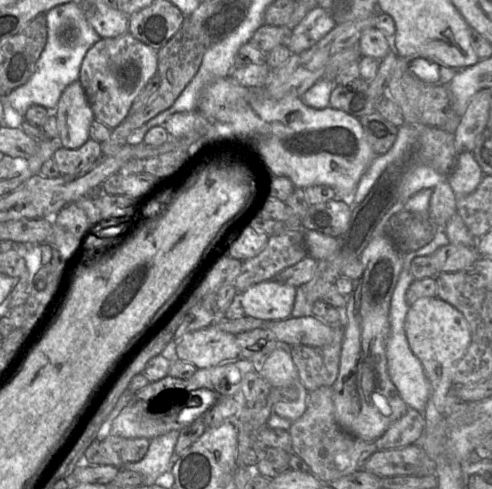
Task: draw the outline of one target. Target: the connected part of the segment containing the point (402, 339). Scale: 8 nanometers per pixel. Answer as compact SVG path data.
M438 228L438 230L434 234L433 239L428 244L417 250L403 253L404 267L399 276L390 302L390 334L386 342L388 373L400 396L405 401L406 405L409 408L413 408L417 411L422 412L423 414L431 392L431 386L425 375L420 360L414 355L414 353L410 349L404 328L405 318L410 307L406 300L406 292L411 283L415 280L409 269L410 263L415 257L431 256L437 249L448 244L450 243L443 229Z

